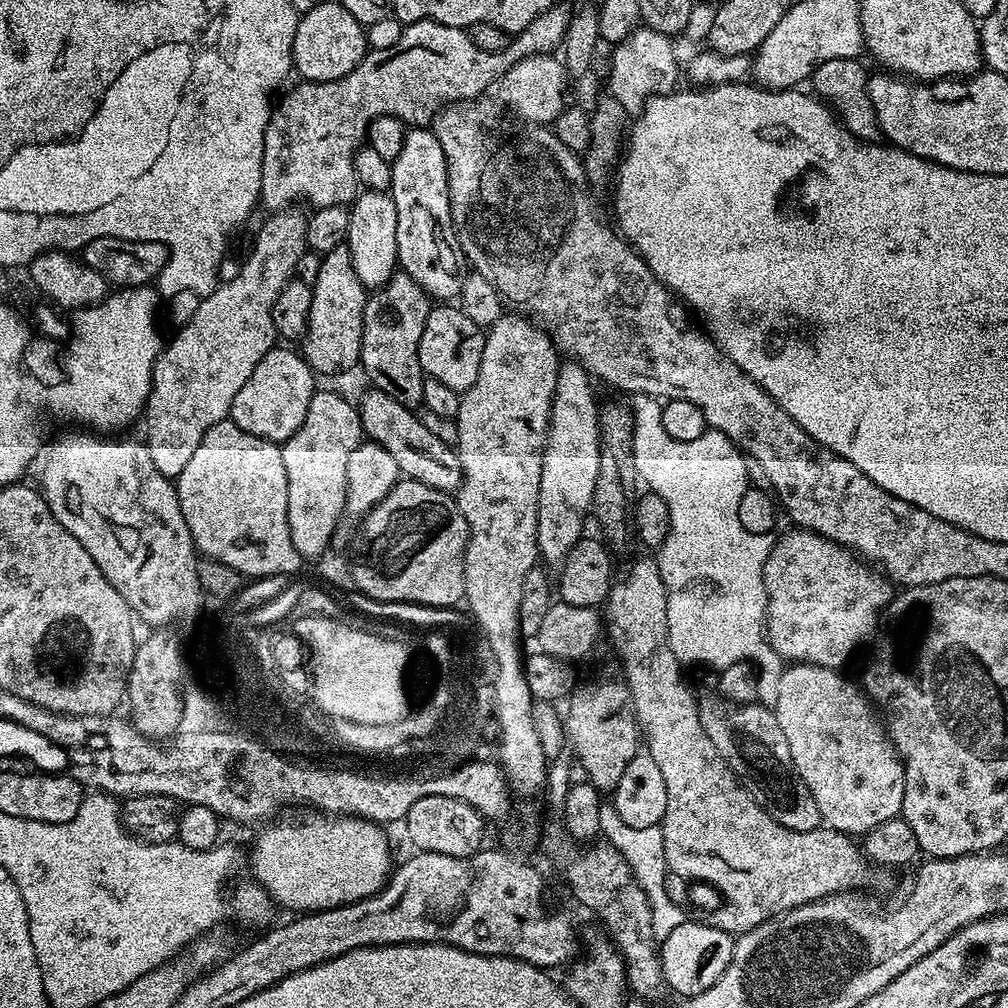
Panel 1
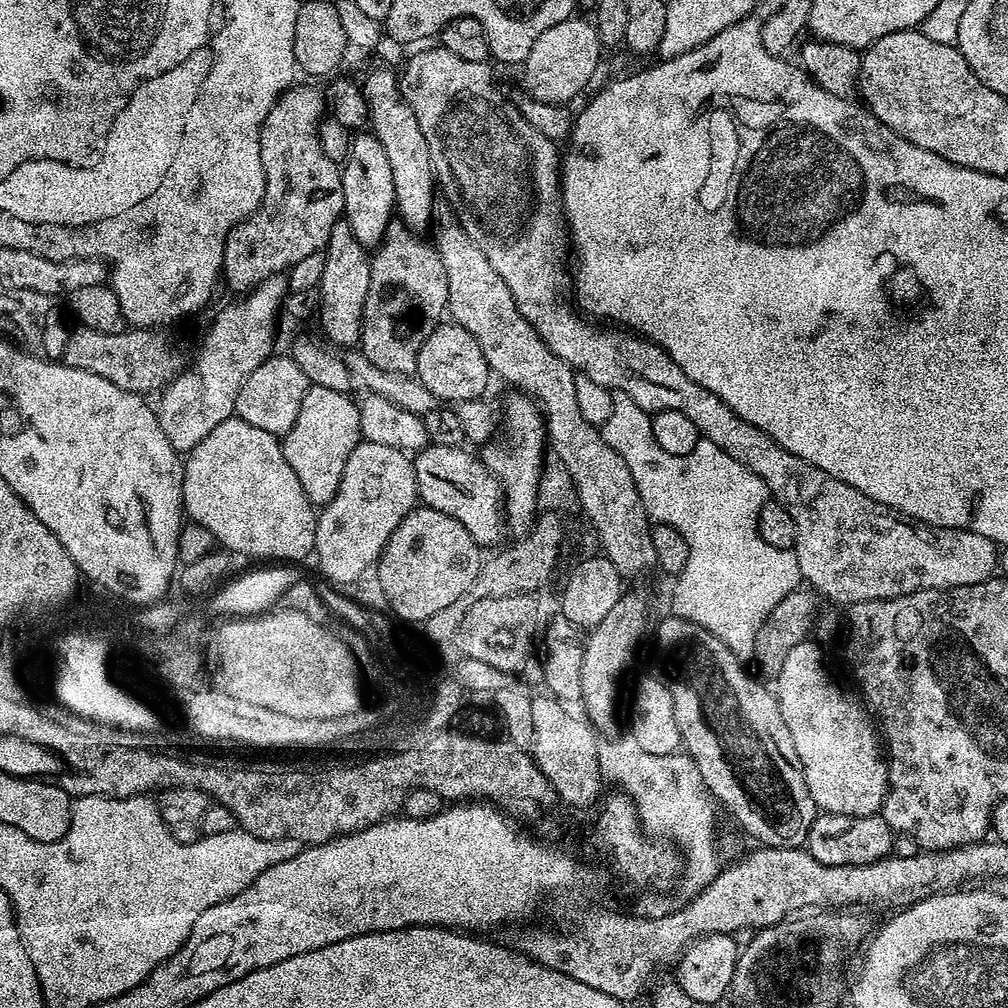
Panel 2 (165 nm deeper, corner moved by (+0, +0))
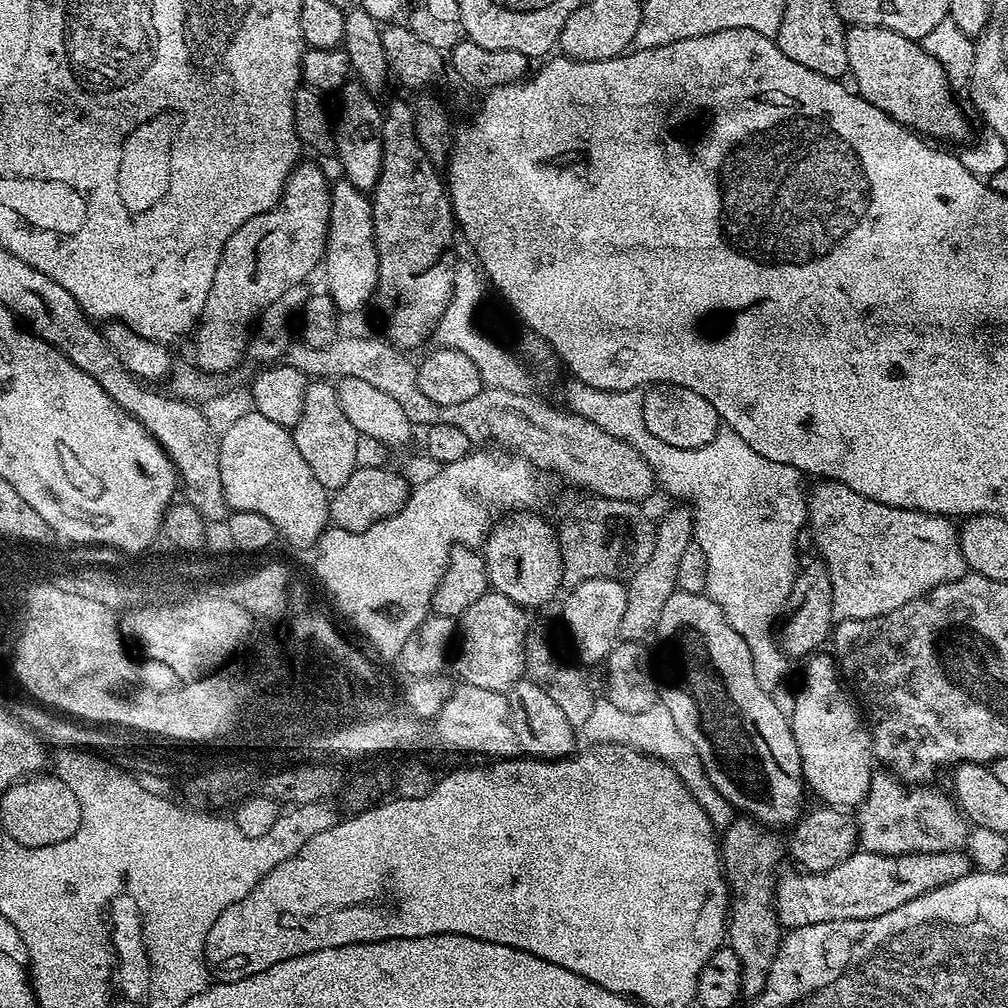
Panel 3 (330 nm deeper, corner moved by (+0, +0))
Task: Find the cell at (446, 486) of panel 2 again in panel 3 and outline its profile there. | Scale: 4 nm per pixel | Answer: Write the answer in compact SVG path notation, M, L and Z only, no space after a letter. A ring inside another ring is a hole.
M516 510L504 521L493 523L482 548L486 574L491 591L500 592L525 610L548 604L562 588L560 544L557 533L540 514Z

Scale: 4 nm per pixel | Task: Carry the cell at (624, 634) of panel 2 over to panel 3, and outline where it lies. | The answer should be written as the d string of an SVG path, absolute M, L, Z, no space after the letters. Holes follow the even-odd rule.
M672 506L668 513L661 518L660 524L655 525L656 537L650 556L642 566L626 581L626 608L622 610L619 635L625 641L639 641L644 631L651 629L662 614L662 606L666 606L666 598L677 591L678 558L682 556L688 544L693 543L692 514L687 507Z

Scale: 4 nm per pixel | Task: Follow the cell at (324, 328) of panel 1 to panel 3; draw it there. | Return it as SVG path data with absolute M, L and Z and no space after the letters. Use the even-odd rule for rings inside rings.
M343 178L331 185L332 201L330 202L330 218L328 219L328 239L324 242L322 253L322 272L328 279L326 291L328 297L336 304L336 311L341 314L360 312L373 299L378 286L378 250L372 225L372 201L367 191L356 188Z

